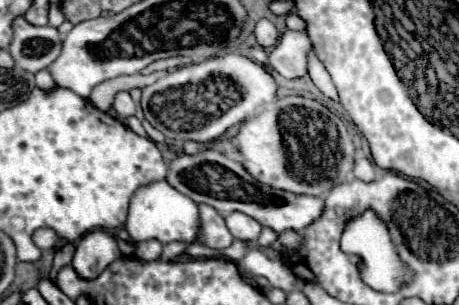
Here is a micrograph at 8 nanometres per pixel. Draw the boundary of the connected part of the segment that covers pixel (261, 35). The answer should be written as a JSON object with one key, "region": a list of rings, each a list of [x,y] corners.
{"region":[[[262,19],[262,21],[258,21],[256,23],[256,29],[254,29],[254,33],[256,33],[256,39],[258,39],[258,43],[264,47],[264,49],[268,49],[268,47],[274,47],[276,45],[276,39],[278,39],[278,31],[276,31],[276,27],[268,21],[268,19]]]}

